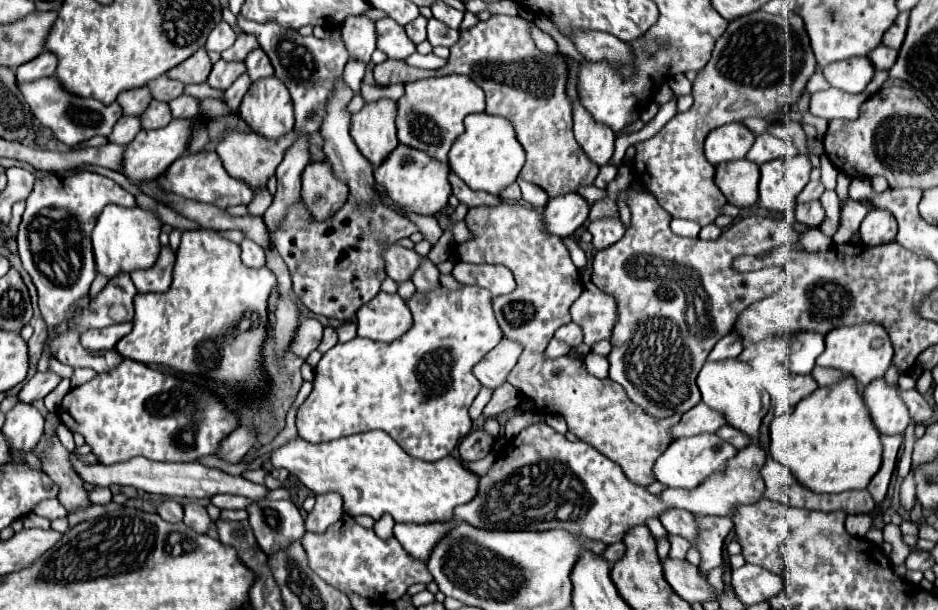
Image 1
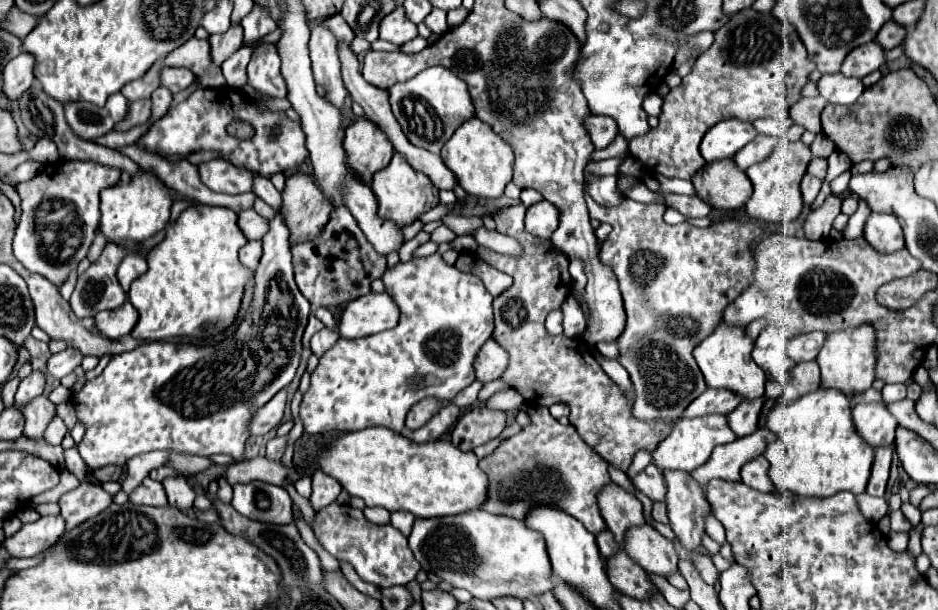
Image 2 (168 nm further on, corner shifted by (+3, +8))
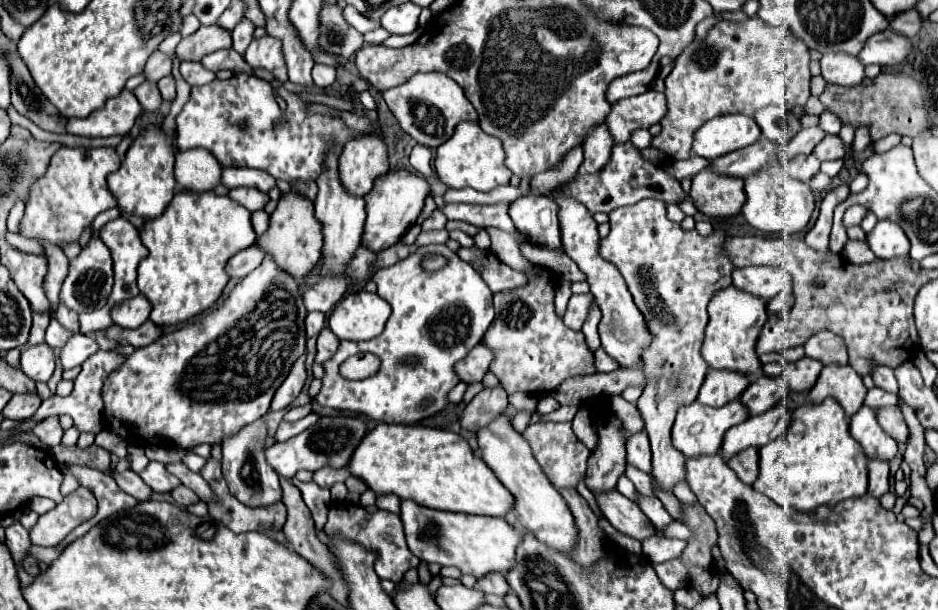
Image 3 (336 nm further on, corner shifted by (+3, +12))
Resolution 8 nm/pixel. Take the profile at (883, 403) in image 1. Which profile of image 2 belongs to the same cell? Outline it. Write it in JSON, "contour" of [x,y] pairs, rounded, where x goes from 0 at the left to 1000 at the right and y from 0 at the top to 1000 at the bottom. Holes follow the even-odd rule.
{"contour":[[[941,656],[937,659],[920,659],[909,666],[909,692],[914,708],[929,728],[941,731],[952,728],[956,689],[948,675]]]}

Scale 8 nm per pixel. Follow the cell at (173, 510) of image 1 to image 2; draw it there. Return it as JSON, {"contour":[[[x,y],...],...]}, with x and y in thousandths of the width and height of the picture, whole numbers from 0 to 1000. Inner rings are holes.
{"contour":[[[155,784],[152,793],[146,803],[142,803],[138,820],[142,826],[155,826],[155,830],[178,830],[178,810],[174,793],[161,784]]]}

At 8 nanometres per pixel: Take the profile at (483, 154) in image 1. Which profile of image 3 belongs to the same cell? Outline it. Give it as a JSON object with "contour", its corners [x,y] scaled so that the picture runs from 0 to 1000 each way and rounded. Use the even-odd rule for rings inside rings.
{"contour":[[[509,200],[489,203],[489,210],[485,210],[485,220],[481,223],[481,230],[477,230],[474,236],[470,236],[466,243],[464,282],[477,308],[502,305],[504,311],[511,311],[511,315],[521,315],[530,305],[543,302],[543,295],[547,289],[545,279],[538,272],[538,249],[534,243],[534,230],[517,220]]]}

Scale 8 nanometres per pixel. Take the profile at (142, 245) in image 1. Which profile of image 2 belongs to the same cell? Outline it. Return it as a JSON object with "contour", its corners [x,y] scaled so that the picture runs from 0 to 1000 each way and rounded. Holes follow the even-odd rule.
{"contour":[[[152,279],[152,289],[142,289],[138,302],[125,302],[108,315],[106,380],[120,400],[129,400],[133,393],[150,400],[176,374],[180,364],[180,344],[182,328],[178,328],[178,305],[165,285]]]}

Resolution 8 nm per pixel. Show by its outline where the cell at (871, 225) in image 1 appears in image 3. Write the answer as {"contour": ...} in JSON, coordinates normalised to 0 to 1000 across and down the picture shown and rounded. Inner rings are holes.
{"contour":[[[937,361],[931,380],[924,387],[924,400],[935,423],[948,426],[969,416],[969,393],[958,367],[948,361]]]}

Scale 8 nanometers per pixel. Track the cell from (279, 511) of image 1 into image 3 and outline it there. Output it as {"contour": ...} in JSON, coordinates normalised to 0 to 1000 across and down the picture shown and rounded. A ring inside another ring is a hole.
{"contour":[[[278,682],[270,695],[259,698],[255,708],[240,715],[236,721],[238,734],[238,780],[244,793],[244,807],[263,830],[285,830],[300,820],[300,797],[295,774],[283,754],[283,721],[285,721],[285,682]]]}

